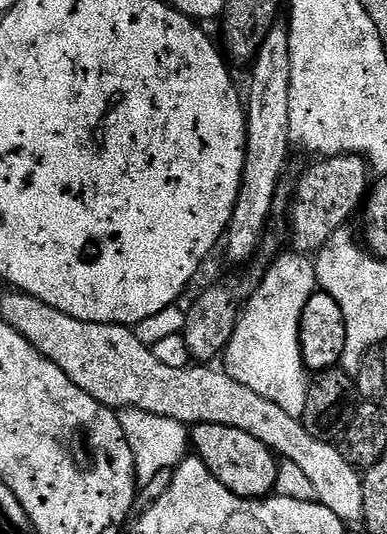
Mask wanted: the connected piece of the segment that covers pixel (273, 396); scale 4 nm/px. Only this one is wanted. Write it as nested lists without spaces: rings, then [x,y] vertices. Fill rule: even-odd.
[[[300,252],[283,253],[276,255],[278,258],[274,260],[273,267],[269,266],[266,269],[258,290],[244,304],[234,334],[224,349],[223,369],[226,374],[239,380],[239,384],[251,388],[251,392],[259,392],[263,400],[271,400],[271,404],[279,404],[279,408],[283,408],[287,416],[304,419],[311,378],[301,355],[301,317],[307,300],[311,300],[311,296],[319,290],[317,268],[312,257]]]

